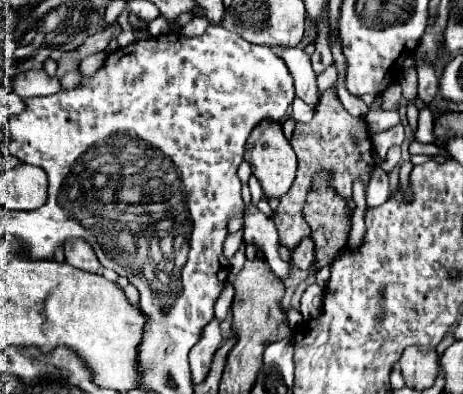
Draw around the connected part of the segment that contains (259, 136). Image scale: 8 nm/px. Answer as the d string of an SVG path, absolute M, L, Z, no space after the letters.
M265 120L263 124L259 124L251 136L249 136L243 158L251 166L253 176L257 176L263 194L267 198L281 198L283 194L287 194L287 190L291 188L293 180L295 180L295 172L297 172L297 156L289 144L289 140L283 134L283 126L281 122L269 122Z

